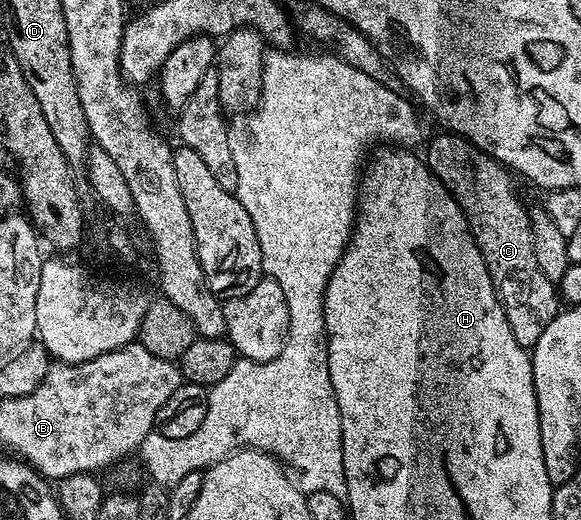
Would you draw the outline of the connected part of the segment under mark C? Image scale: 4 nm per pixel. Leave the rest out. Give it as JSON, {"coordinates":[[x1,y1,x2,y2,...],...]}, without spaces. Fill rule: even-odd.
{"coordinates":[[442,132,427,146,425,161,437,180,445,184,445,188,457,200,461,212,467,217,473,240,485,260,485,268,495,285,495,293,499,295,499,303,505,312,505,320,509,320,509,328,513,328,513,337,521,348,530,351,541,340,541,332,549,328,549,324,560,312,561,299,554,281,547,279,543,266,539,263,539,254,535,251,535,234,531,231,531,218,523,211,523,202,515,191,516,179,512,171,486,152,474,146,460,134]]}

